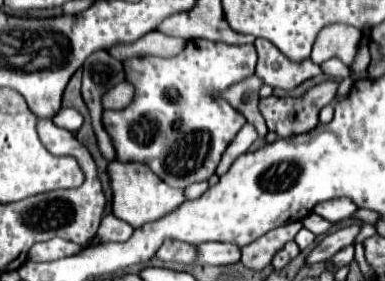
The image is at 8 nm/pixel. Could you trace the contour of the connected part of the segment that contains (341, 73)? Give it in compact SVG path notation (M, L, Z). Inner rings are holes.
M327 59L327 61L323 61L321 63L321 69L323 69L323 73L327 73L327 75L331 75L331 77L339 77L339 79L345 79L345 77L349 77L349 67L345 65L345 63L341 63L339 59Z

